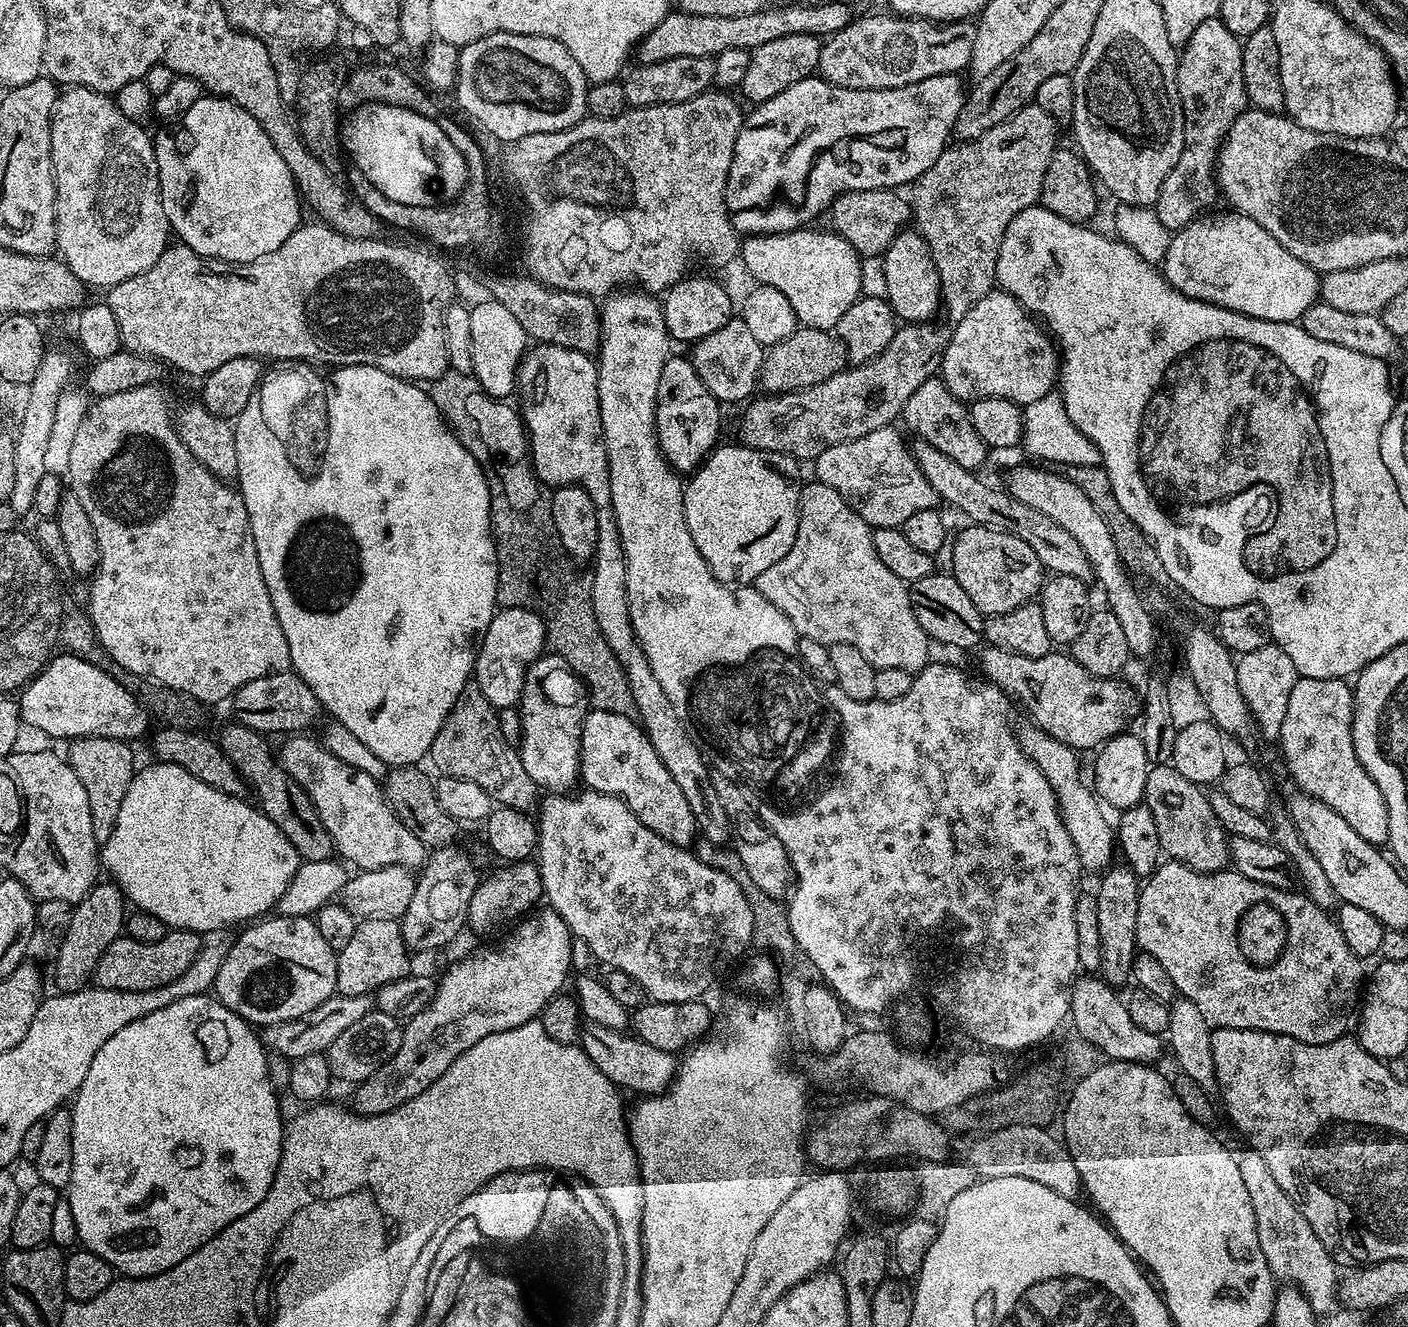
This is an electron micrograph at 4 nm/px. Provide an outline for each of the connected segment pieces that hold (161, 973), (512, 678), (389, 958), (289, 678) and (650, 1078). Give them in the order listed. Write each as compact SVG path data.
M169 930L158 942L134 942L126 934L117 936L96 960L94 984L97 988L110 990L154 990L158 986L166 986L174 982L174 978L182 978L190 964L200 952L202 936L198 932L185 932L183 930Z
M500 608L478 640L475 687L480 688L482 694L486 694L486 702L490 702L498 710L516 708L520 702L528 667L540 659L545 648L543 616L530 608Z
M391 916L361 919L350 942L336 952L336 992L341 996L375 994L382 986L409 975L413 971L411 958L399 919Z
M291 670L275 672L269 676L254 678L254 682L246 682L246 686L242 686L230 698L231 704L236 711L235 719L261 734L304 734L309 731L308 727L322 716L322 709L314 690L310 690L304 679Z
M585 1023L580 1029L578 1044L590 1062L594 1062L594 1066L598 1066L598 1070L625 1093L641 1092L639 1095L644 1098L654 1096L667 1092L676 1078L678 1060L673 1053L658 1050L658 1046L650 1046L650 1042L642 1042L627 1031L615 1032L606 1026Z

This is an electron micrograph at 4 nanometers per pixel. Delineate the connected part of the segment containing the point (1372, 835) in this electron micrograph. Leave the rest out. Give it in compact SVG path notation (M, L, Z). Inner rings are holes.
M1300 676L1297 679L1294 690L1290 690L1290 702L1286 705L1286 718L1280 727L1278 745L1284 755L1284 764L1292 775L1292 780L1297 789L1305 792L1307 796L1318 798L1334 810L1334 814L1342 814L1346 818L1350 830L1358 830L1366 842L1377 846L1388 844L1390 834L1390 818L1386 810L1386 802L1382 798L1382 790L1366 774L1362 762L1358 762L1358 754L1354 750L1354 738L1352 737L1352 706L1354 692L1347 688L1344 680L1331 680L1330 678L1306 678Z

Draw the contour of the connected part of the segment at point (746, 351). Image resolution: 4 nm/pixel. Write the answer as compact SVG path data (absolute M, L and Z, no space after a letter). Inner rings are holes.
M733 318L730 322L726 322L722 330L706 334L706 338L695 341L691 348L690 359L694 370L698 370L698 378L706 382L706 390L710 390L710 394L714 394L716 400L725 405L736 403L739 405L757 391L760 383L760 367L764 361L766 348L758 343L741 318Z

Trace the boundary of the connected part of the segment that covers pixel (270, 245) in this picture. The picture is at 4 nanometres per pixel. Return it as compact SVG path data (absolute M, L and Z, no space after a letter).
M204 94L201 95L198 102L194 102L194 106L190 106L190 110L186 110L184 116L181 116L169 128L172 128L169 132L155 133L154 147L162 206L166 210L169 229L175 235L176 232L180 235L177 236L179 243L186 245L200 256L208 257L209 260L225 260L227 264L245 264L278 250L278 246L282 246L282 242L286 242L286 238L290 238L290 234L294 234L294 230L300 227L302 201L300 193L296 190L294 178L290 174L290 166L286 166L286 162L282 162L282 154L278 154L278 150L274 150L274 142L270 142L270 138L266 138L266 130L262 130L262 126L258 122L254 122L254 118L250 118L250 114L246 114L246 110L242 110L242 106L238 106L233 100L225 100L222 96Z

